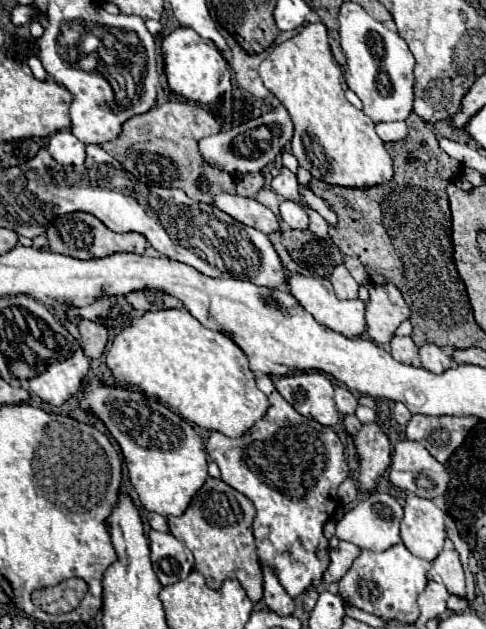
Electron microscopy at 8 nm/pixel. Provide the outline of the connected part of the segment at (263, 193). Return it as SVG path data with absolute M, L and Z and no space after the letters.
M262 188L262 190L258 192L256 200L258 200L260 204L264 204L266 208L270 208L270 210L278 216L278 206L280 206L280 202L282 202L284 198L280 198L280 196L278 196L274 190L270 190L270 188Z

